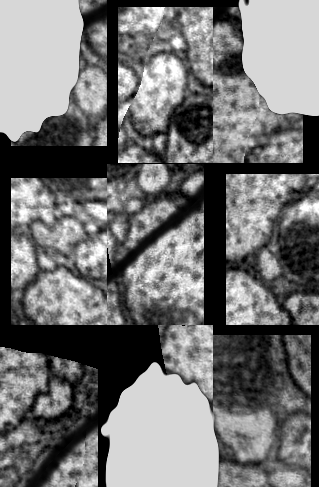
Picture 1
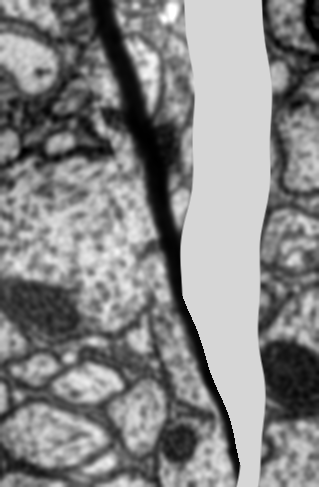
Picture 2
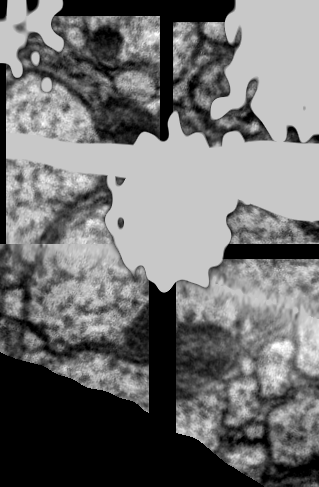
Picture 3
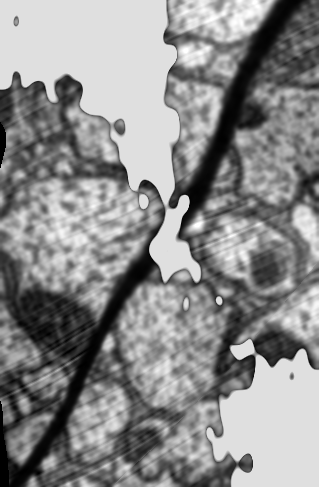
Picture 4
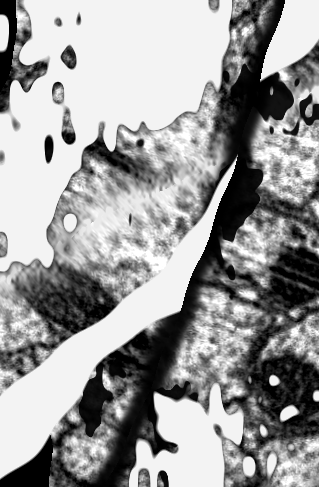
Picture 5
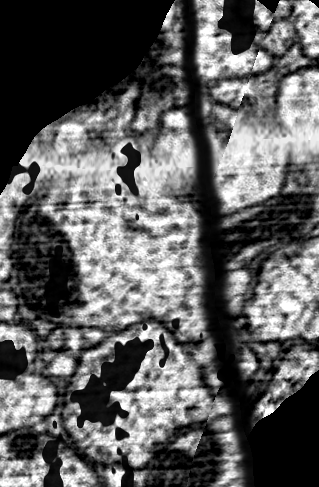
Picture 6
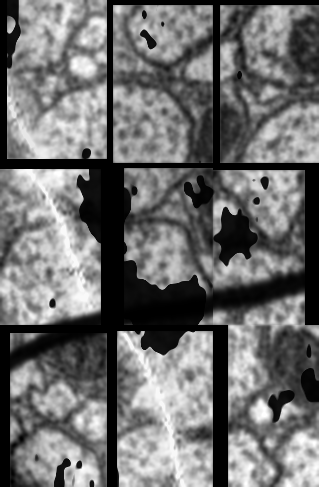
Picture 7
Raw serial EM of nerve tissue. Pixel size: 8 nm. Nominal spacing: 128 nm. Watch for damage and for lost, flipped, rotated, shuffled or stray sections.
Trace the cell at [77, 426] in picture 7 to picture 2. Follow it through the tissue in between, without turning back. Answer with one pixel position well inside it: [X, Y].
[89, 383]

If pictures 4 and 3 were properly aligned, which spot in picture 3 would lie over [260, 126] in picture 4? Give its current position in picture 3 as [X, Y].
[119, 39]

